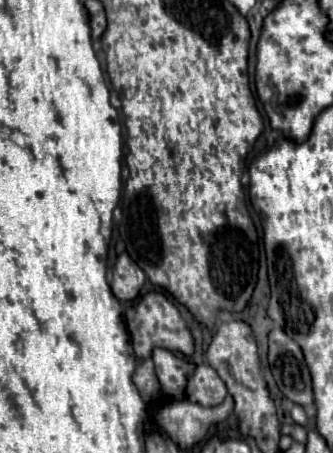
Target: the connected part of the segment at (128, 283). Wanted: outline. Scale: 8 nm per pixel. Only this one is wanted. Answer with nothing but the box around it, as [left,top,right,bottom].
[110,253,146,301]

